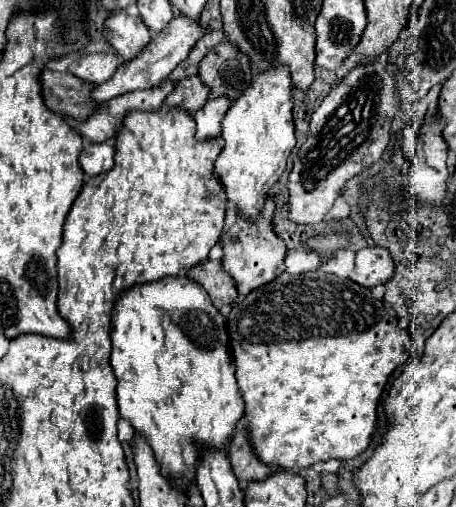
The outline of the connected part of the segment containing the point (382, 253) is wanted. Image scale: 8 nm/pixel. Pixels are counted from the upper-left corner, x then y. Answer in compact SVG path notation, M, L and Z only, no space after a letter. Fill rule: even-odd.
M366 246L356 252L356 266L350 274L350 280L360 286L374 288L376 284L384 284L394 274L394 262L390 252L382 246Z

